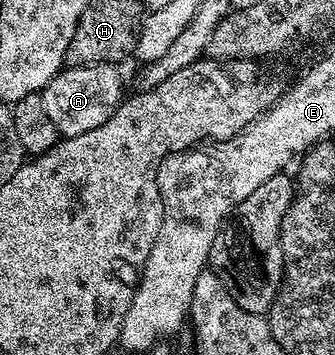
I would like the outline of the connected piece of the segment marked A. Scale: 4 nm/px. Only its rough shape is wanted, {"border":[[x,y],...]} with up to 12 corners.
{"border":[[81,63],[41,92],[60,136],[105,125],[125,98],[114,63]]}

